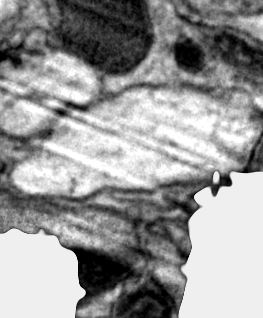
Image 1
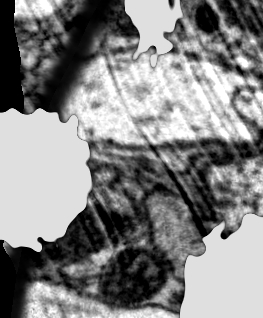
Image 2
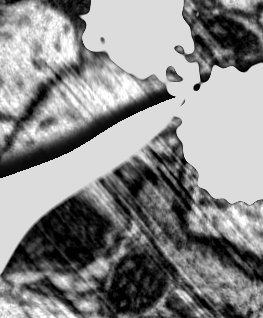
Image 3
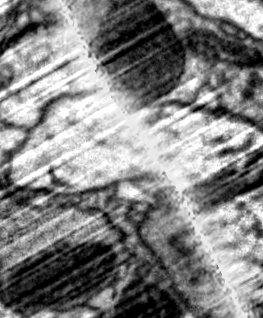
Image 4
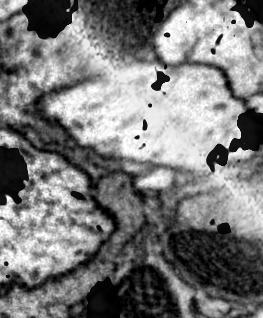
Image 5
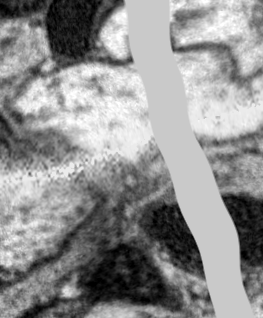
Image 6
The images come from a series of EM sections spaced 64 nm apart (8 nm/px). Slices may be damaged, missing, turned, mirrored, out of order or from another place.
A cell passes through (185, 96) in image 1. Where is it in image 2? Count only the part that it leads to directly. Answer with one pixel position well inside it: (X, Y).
(140, 96)

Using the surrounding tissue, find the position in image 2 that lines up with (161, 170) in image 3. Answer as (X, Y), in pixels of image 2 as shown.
(163, 173)

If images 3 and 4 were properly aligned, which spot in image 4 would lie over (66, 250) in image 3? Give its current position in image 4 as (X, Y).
(85, 285)

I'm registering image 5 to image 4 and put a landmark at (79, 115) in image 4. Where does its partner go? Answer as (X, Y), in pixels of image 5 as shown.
(182, 86)

